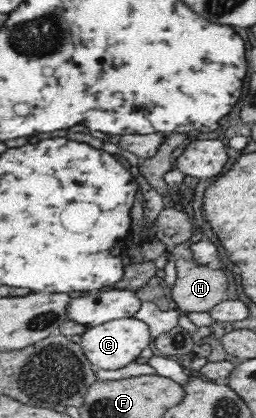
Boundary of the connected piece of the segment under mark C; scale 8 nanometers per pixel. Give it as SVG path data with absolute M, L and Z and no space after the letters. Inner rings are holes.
M136 318L117 319L91 329L88 328L81 337L80 346L96 370L121 369L135 362L143 349L151 347L153 339L148 326Z

